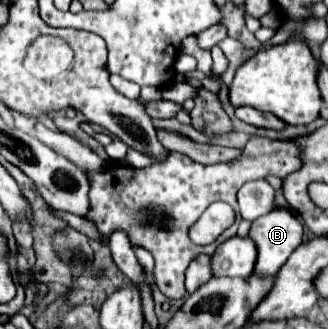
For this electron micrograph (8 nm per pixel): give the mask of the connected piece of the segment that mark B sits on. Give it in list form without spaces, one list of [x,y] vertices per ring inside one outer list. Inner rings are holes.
[[[274,209],[252,221],[250,239],[258,249],[254,273],[258,277],[274,277],[302,243],[302,225],[288,209]]]

